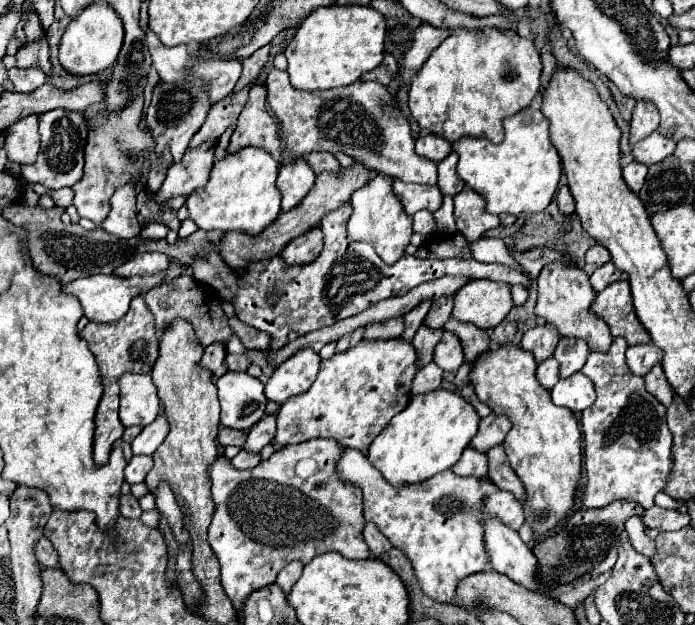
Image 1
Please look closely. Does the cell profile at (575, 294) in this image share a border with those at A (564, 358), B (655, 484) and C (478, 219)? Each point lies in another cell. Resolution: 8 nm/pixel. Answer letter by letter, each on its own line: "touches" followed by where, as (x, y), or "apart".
A: touches (579, 338)
B: touches (605, 349)
C: apart

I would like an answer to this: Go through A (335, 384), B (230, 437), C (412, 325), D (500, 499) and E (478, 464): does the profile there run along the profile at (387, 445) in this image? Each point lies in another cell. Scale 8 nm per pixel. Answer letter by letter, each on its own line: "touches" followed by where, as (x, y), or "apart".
A: touches (387, 423)
B: apart
C: apart
D: touches (403, 483)
E: touches (459, 457)

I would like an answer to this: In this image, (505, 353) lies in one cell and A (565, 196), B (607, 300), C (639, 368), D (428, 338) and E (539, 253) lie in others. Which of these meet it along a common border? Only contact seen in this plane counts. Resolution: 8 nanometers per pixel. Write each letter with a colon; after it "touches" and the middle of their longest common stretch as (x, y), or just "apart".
A: apart
B: apart
C: apart
D: apart
E: apart

